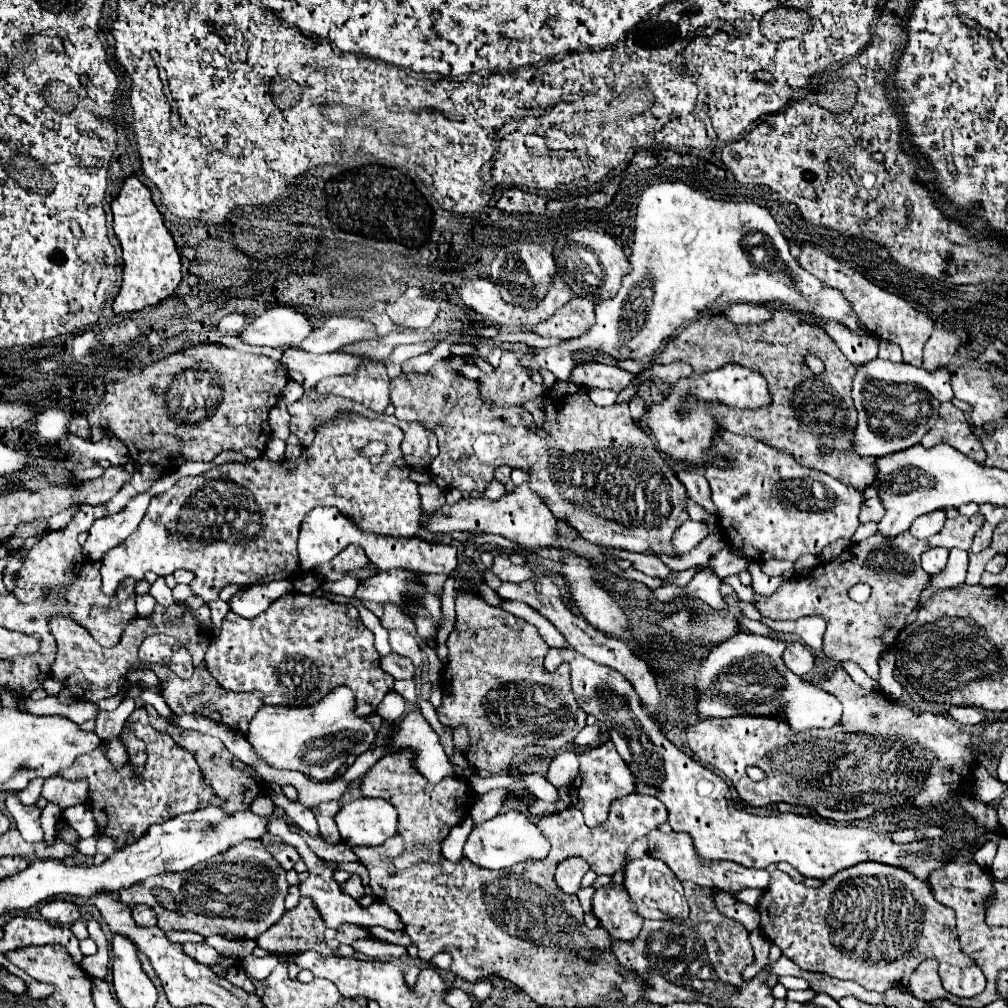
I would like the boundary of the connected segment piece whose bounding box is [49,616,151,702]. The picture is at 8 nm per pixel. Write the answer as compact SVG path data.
M57 616L49 624L49 630L57 638L57 658L55 658L55 664L51 668L51 674L57 680L63 682L63 688L65 688L65 682L67 682L67 690L77 700L83 700L83 702L99 702L103 698L111 698L119 690L119 678L125 680L127 672L133 666L151 666L151 664L147 664L147 662L143 662L143 660L137 658L137 650L139 650L143 638L145 638L145 632L143 632L145 628L147 628L145 622L135 622L135 624L131 624L121 634L121 642L117 646L103 648L75 620Z

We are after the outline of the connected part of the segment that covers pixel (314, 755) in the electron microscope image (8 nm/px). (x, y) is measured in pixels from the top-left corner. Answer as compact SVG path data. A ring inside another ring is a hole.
M335 686L319 702L309 706L261 706L261 710L251 720L247 740L255 748L259 758L263 758L267 764L281 770L299 770L317 782L325 782L333 778L333 774L341 764L345 764L349 754L359 756L369 750L375 742L375 736L377 730L365 718L355 716L355 694L347 686Z

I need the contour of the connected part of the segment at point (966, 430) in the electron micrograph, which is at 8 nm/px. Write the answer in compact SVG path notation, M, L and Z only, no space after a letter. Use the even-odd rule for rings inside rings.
M947 402L939 408L939 418L937 418L935 426L921 440L921 444L925 448L931 448L931 446L943 444L943 442L951 444L953 448L957 448L965 456L973 458L975 462L985 460L985 450L983 450L981 442L977 440L977 436L973 434L965 412L955 408L951 402Z

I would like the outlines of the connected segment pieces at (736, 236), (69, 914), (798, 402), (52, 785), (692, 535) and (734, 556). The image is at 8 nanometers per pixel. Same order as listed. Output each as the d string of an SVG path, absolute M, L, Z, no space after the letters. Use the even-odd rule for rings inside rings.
M661 182L643 190L637 200L635 214L635 236L631 248L631 274L625 276L621 290L615 298L599 302L595 306L595 324L579 338L561 342L559 346L533 348L535 358L521 358L519 362L533 372L549 370L555 374L557 382L569 382L573 368L593 362L591 356L575 358L577 352L595 350L601 354L611 354L615 360L649 360L661 348L661 344L675 334L681 326L687 326L697 314L707 314L713 308L729 306L735 302L753 304L783 304L801 314L809 314L813 320L835 320L843 324L853 334L867 332L865 324L855 316L849 300L839 296L835 288L827 288L821 280L801 270L799 264L789 254L789 244L781 234L779 226L767 208L749 202L715 200L693 190L685 182Z
M53 898L53 900L45 902L41 908L41 916L59 926L69 926L81 918L77 904L73 904L69 900L61 900L61 898Z
M771 310L771 320L761 324L733 324L725 314L713 314L689 324L673 336L651 365L665 366L673 362L689 364L693 374L717 370L725 364L741 364L749 370L753 368L753 372L759 372L767 380L771 404L759 410L709 404L709 412L719 428L751 436L771 448L789 452L799 464L821 470L859 492L865 492L865 488L875 484L877 472L873 472L873 460L877 458L845 456L845 448L849 448L853 440L853 428L857 422L857 412L851 400L855 368L831 336L819 326L807 324L789 310ZM805 352L813 352L825 362L825 370L821 374L815 376L805 368ZM821 444L833 448L833 452L829 456L821 456Z
M53 776L53 778L45 780L43 796L47 798L47 802L53 802L53 804L61 806L61 810L65 810L69 806L85 804L87 788L89 788L89 784L85 778L65 780L63 776Z
M687 520L685 524L681 524L681 528L677 528L677 532L673 534L673 554L683 556L689 550L693 550L705 536L709 534L709 528L705 522L693 522Z
M733 548L717 552L709 558L707 564L699 566L699 570L711 570L719 578L727 578L729 574L737 574L745 570L745 564L749 564L747 556L741 556L741 552L733 552Z

